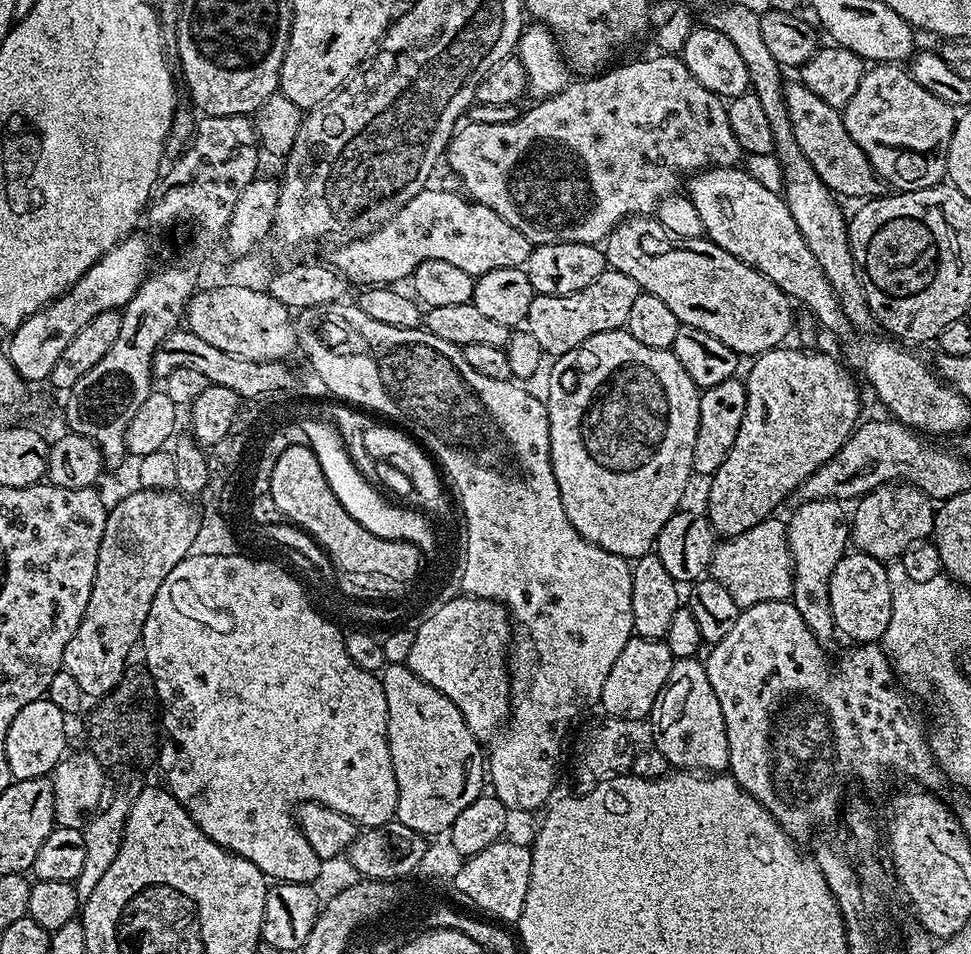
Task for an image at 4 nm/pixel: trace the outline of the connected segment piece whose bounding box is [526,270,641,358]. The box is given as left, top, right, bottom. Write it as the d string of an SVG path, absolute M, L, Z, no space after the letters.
M606 270L590 282L590 286L582 286L574 294L565 296L533 295L526 321L526 331L534 336L544 354L555 358L574 350L586 338L594 338L594 334L606 334L615 328L623 329L630 318L630 306L634 306L634 298L638 298L641 288L632 278L613 270Z

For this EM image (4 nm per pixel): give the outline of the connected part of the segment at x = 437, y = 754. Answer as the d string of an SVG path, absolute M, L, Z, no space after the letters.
M407 663L388 664L383 669L384 693L386 694L386 710L388 711L388 745L390 758L394 766L394 778L398 782L398 802L395 819L421 835L432 838L435 832L447 833L454 818L474 802L486 788L486 752L481 741L470 734L470 726L466 726L466 718L434 686L422 682L418 674L408 669Z

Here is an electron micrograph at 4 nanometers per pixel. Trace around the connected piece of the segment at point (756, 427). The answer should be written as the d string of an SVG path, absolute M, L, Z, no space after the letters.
M779 346L770 349L768 352L761 352L759 356L751 361L752 369L749 370L748 376L746 375L746 379L744 380L746 414L742 414L742 426L738 426L738 438L734 438L734 446L730 446L730 454L726 454L726 462L722 462L722 466L718 466L716 473L710 477L709 484L712 485L708 488L708 509L706 509L706 515L717 537L731 538L737 536L754 526L758 526L762 521L769 519L775 513L772 511L787 496L791 497L796 489L800 487L800 484L806 482L806 478L810 478L810 474L814 474L814 470L818 470L830 458L834 458L834 454L838 454L838 450L847 442L849 436L852 435L853 428L856 427L858 421L861 419L860 392L856 389L855 382L852 381L853 373L843 363L840 365L834 357L827 356L824 352L810 352L814 350L805 350L800 346L797 346L798 348L786 347Z

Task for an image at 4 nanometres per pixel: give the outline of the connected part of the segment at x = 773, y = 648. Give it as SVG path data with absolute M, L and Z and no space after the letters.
M791 599L771 600L770 602L758 602L754 606L741 611L738 622L730 629L730 634L722 638L718 643L707 649L704 669L710 678L710 686L714 686L714 694L718 697L718 706L722 706L722 718L726 722L726 738L730 746L730 758L728 768L730 775L750 793L757 802L768 811L772 817L782 826L793 840L803 841L803 836L811 834L815 828L828 824L832 819L837 819L842 808L842 795L840 796L840 779L843 776L857 776L860 780L876 780L884 776L888 768L897 768L904 776L912 780L921 780L921 785L932 786L936 779L941 779L942 773L938 767L938 761L932 751L929 737L924 737L924 724L916 717L914 709L908 705L906 697L900 693L898 677L893 669L892 661L888 659L887 652L879 643L860 644L852 646L852 649L844 656L844 672L835 672L828 665L828 656L825 645L818 643L810 626L802 622L802 614L793 606Z

